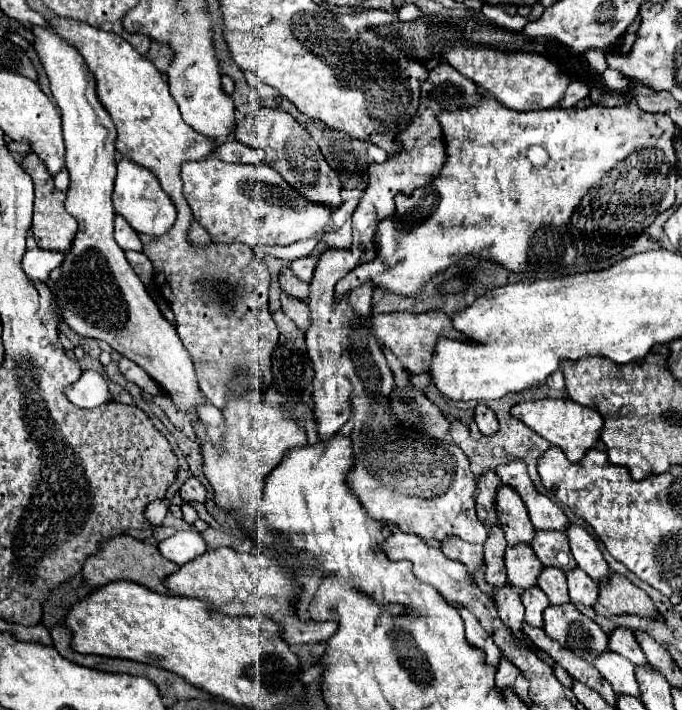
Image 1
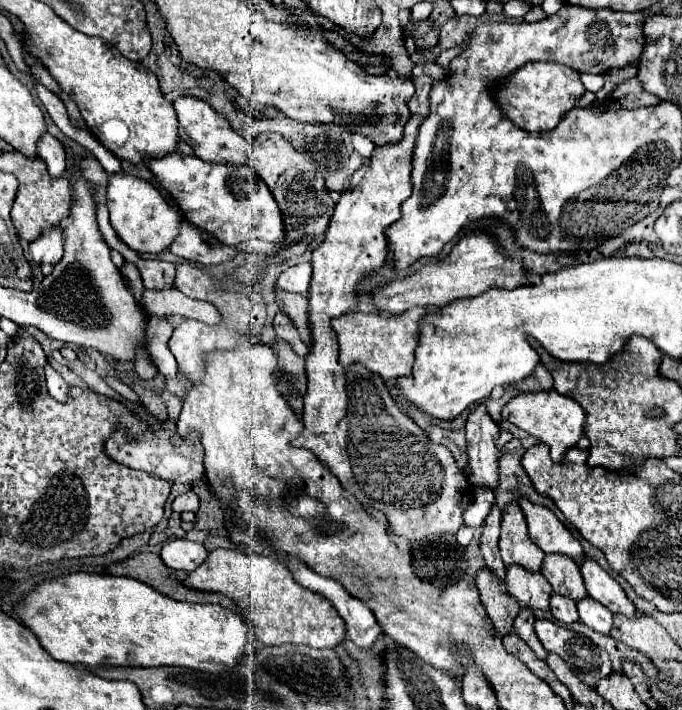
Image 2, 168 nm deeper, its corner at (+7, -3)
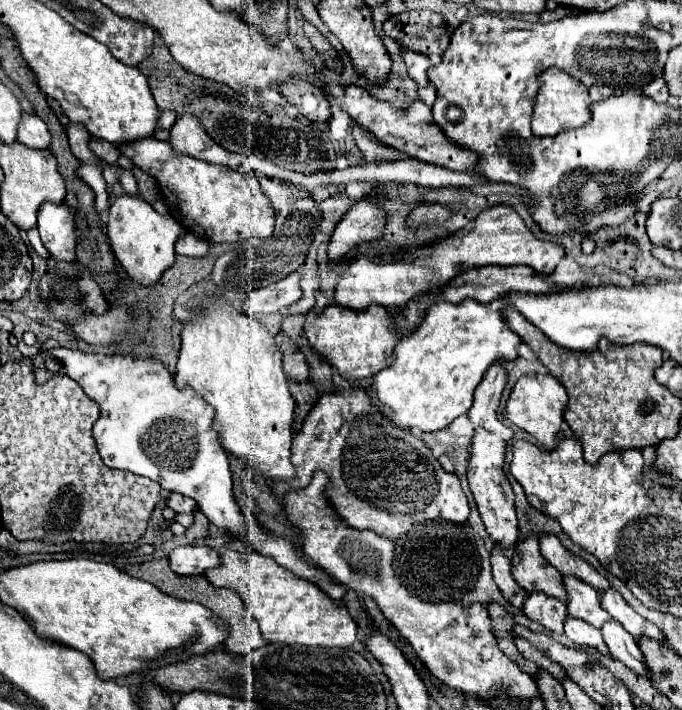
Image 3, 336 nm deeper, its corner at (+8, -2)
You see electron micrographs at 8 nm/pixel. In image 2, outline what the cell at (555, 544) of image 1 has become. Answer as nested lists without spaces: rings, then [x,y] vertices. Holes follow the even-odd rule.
[[[548,553],[548,555],[544,555],[544,565],[542,565],[540,573],[548,579],[554,593],[568,595],[574,601],[588,595],[584,589],[584,581],[582,581],[578,563],[572,561],[572,557]]]

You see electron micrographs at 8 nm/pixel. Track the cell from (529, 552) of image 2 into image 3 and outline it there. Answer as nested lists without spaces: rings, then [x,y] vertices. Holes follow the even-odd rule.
[[[531,536],[515,548],[511,570],[513,578],[525,592],[541,592],[545,596],[567,602],[563,576],[541,556],[539,538]]]

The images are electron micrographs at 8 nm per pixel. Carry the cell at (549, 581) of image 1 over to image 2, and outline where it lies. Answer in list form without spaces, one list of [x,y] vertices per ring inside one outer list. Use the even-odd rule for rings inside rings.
[[[552,593],[552,605],[550,605],[550,613],[554,619],[572,625],[572,623],[580,623],[578,619],[578,611],[576,611],[576,603],[568,601],[568,597],[560,597],[558,593]]]

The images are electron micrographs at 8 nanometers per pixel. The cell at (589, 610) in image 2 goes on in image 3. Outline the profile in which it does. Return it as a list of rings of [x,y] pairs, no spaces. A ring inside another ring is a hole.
[[[607,622],[601,628],[601,634],[605,638],[605,644],[609,646],[613,658],[617,658],[619,662],[623,662],[627,668],[631,668],[637,676],[651,680],[649,676],[649,668],[645,664],[645,656],[641,656],[639,644],[635,642],[635,638],[619,624],[619,622]]]

